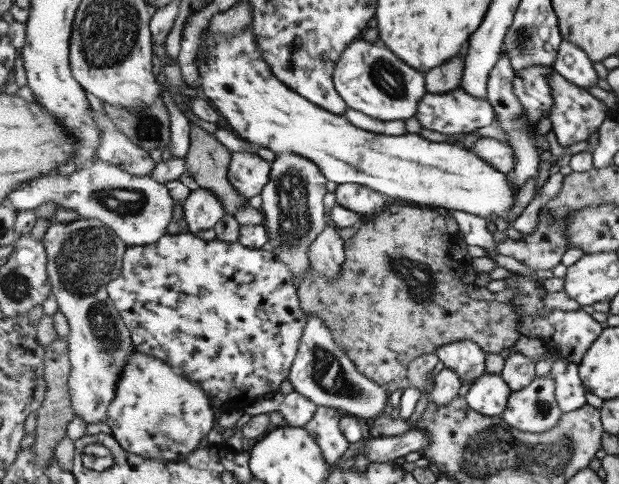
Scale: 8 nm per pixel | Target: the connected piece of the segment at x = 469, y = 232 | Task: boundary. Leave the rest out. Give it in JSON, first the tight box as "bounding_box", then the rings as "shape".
{"bounding_box":[450,211,498,260],"shape":[[[452,211],[450,215],[460,224],[460,231],[468,245],[477,245],[486,249],[486,257],[493,260],[498,252],[498,242],[494,242],[494,235],[489,229],[489,220],[464,211]]]}

